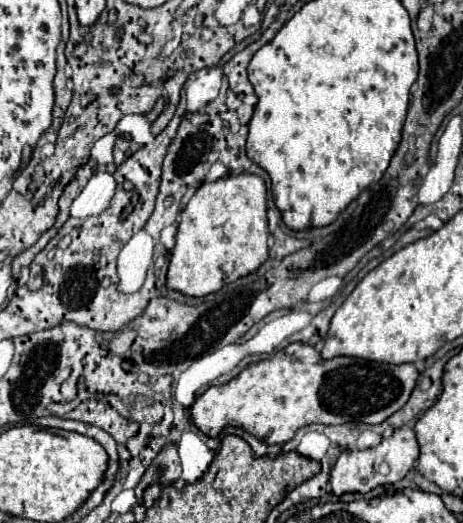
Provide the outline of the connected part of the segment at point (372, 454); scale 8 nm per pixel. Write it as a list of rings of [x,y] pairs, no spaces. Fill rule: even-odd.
[[[408,426],[398,428],[390,438],[384,438],[378,446],[368,450],[350,450],[338,456],[338,462],[330,474],[330,486],[336,496],[342,494],[366,494],[376,486],[394,484],[402,480],[416,460],[416,436]]]

